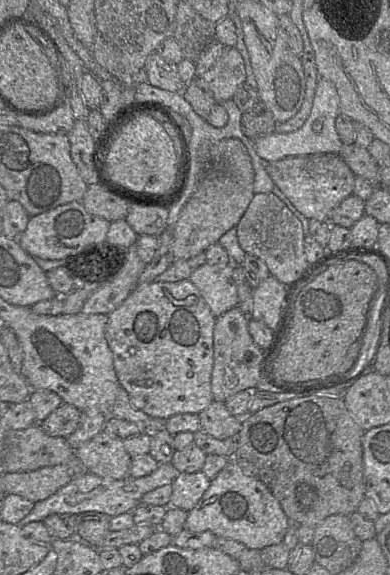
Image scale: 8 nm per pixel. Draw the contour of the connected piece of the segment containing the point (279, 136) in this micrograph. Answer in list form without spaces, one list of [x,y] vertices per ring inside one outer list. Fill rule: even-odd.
[[[319,78],[312,108],[304,124],[293,132],[272,133],[254,141],[255,152],[267,163],[284,158],[318,153],[340,154],[343,147],[336,129],[335,119],[340,113],[339,96],[336,87],[327,79]]]

